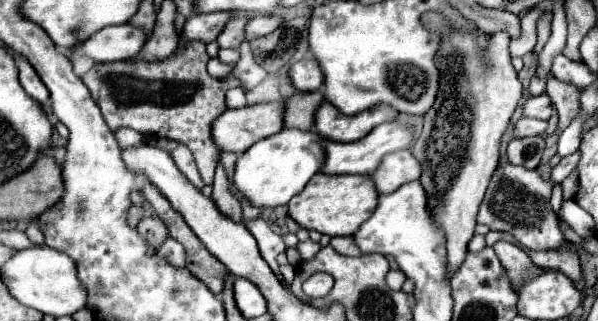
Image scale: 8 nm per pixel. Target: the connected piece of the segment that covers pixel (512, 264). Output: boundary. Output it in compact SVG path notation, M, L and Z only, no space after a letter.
M498 241L494 244L494 252L498 254L502 266L508 270L508 276L512 280L512 288L524 284L524 278L536 276L544 270L530 262L524 248L514 248L514 244Z

